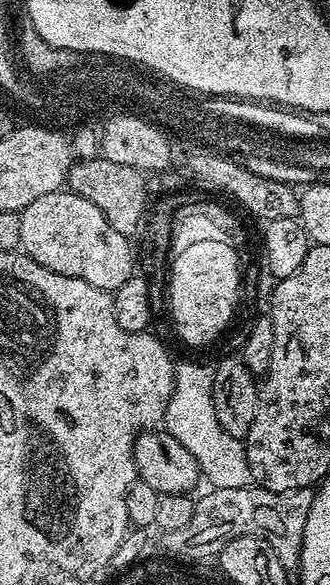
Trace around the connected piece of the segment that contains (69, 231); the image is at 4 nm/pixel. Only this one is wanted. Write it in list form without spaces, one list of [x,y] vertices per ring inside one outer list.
[[[66,189],[54,190],[52,194],[37,196],[33,204],[29,204],[19,214],[21,220],[21,250],[28,254],[37,264],[49,268],[53,272],[61,272],[61,276],[73,276],[77,280],[85,280],[85,284],[93,284],[93,288],[114,292],[129,280],[137,266],[137,258],[128,235],[117,232],[109,220],[97,208],[97,204],[89,204],[81,196],[72,194]]]

